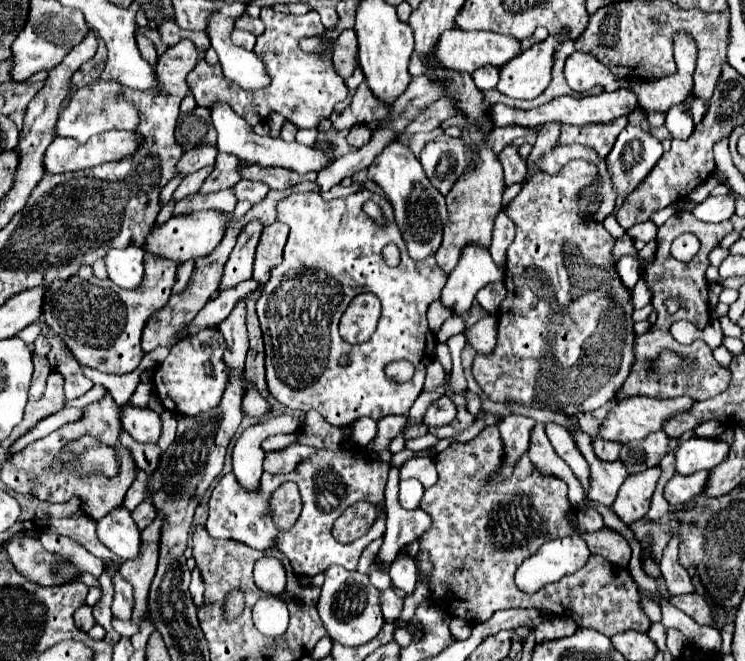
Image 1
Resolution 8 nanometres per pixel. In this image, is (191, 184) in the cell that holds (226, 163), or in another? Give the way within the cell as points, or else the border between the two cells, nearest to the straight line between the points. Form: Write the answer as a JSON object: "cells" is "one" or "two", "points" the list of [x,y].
{"cells":"two","points":[[198,193],[198,191],[201,189],[201,186],[203,185],[203,182],[208,178],[208,175],[213,171],[214,165]]}

